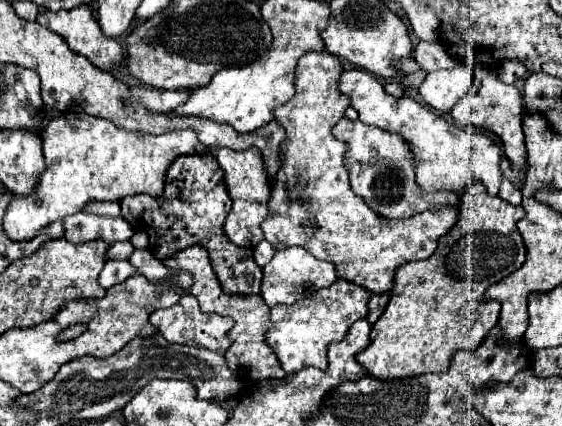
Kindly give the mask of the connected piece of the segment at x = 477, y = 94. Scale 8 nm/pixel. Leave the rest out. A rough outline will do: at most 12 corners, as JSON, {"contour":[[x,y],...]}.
{"contour":[[473,65],[451,109],[465,127],[501,137],[513,167],[527,167],[523,101],[495,67]]}

